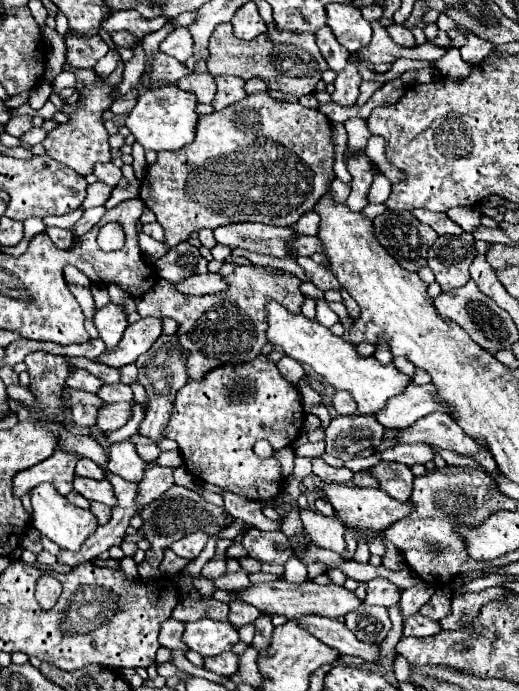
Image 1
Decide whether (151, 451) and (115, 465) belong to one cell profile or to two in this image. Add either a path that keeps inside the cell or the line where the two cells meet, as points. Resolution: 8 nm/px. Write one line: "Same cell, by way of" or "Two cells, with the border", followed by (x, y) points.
Two cells, with the border (131, 439), (132, 442), (135, 442), (140, 458), (142, 458), (142, 460), (145, 460), (146, 463)

